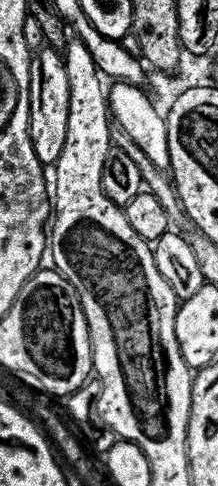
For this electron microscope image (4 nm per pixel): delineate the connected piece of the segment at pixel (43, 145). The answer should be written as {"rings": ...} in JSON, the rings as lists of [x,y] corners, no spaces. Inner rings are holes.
{"rings":[[[40,48],[29,57],[26,93],[30,104],[30,140],[34,144],[34,156],[45,167],[55,167],[62,156],[62,144],[66,144],[66,128],[70,116],[70,80],[66,80],[66,64],[61,51]]]}

